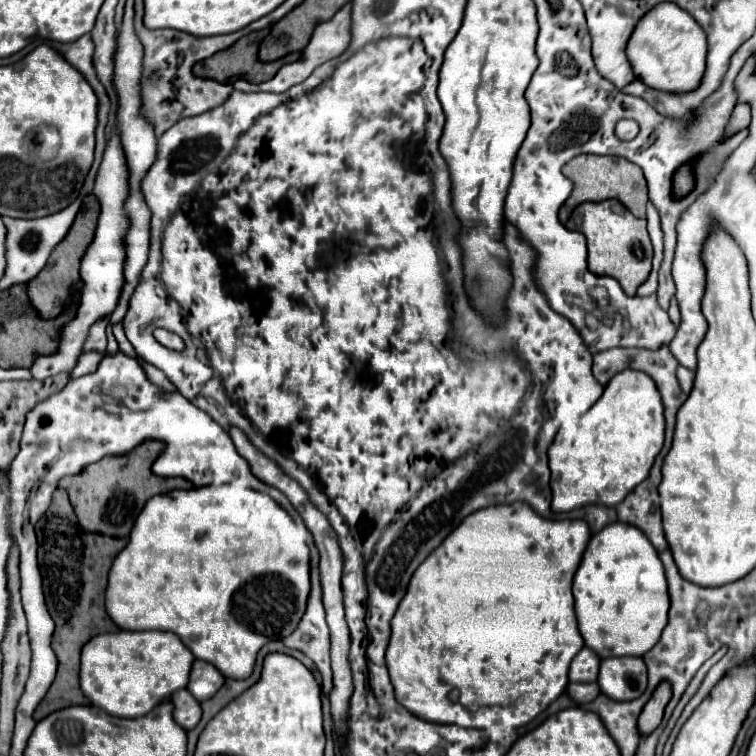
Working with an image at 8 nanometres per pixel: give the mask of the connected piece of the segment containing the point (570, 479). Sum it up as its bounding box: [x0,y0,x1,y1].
[550,370,664,512]

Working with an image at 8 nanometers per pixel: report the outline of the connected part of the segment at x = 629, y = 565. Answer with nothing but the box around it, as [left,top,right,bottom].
[574,522,668,658]

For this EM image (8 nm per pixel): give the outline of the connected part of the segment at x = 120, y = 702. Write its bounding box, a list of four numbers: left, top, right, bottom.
[80,630,194,718]

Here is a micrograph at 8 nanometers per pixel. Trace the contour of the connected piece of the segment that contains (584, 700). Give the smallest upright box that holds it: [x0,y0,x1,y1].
[566,682,600,704]

